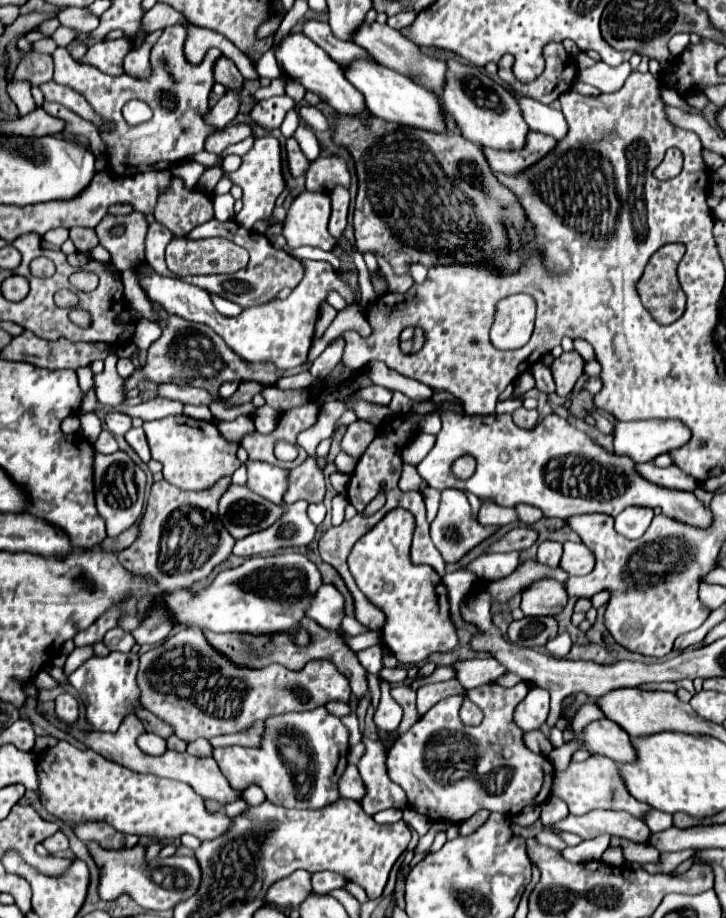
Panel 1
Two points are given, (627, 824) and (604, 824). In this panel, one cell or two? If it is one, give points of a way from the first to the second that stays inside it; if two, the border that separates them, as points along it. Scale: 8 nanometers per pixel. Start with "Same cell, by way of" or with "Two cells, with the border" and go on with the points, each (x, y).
Same cell, by way of (615, 827)

